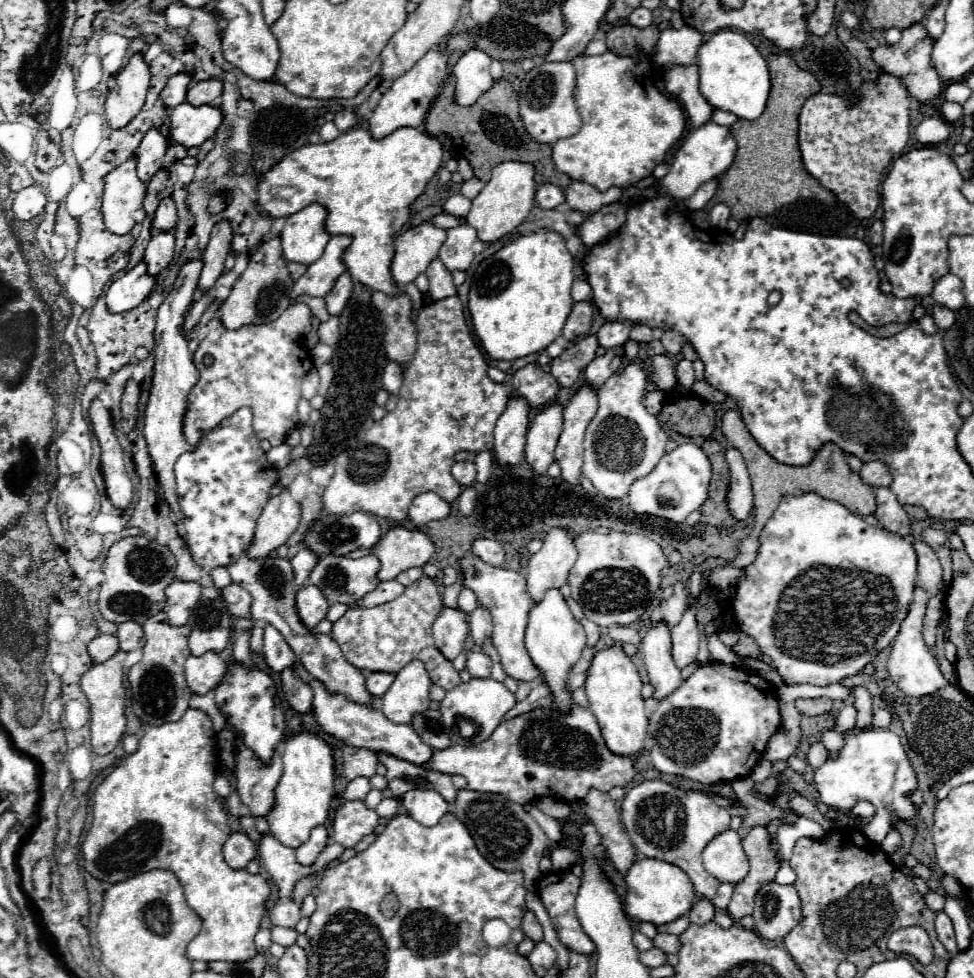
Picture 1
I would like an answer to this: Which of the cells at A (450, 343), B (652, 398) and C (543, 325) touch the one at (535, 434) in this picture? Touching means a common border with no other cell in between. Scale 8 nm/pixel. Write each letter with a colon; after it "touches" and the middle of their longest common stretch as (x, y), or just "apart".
A: touches (547, 404)
B: apart
C: apart

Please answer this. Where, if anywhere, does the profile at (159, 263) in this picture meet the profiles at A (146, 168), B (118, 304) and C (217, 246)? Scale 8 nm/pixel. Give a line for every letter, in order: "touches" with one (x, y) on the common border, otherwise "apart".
A: apart
B: touches (147, 269)
C: apart

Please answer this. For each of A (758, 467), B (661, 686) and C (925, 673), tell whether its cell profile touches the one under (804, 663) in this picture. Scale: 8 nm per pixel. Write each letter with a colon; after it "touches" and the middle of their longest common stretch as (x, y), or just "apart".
A: touches (798, 495)
B: apart
C: touches (906, 616)

